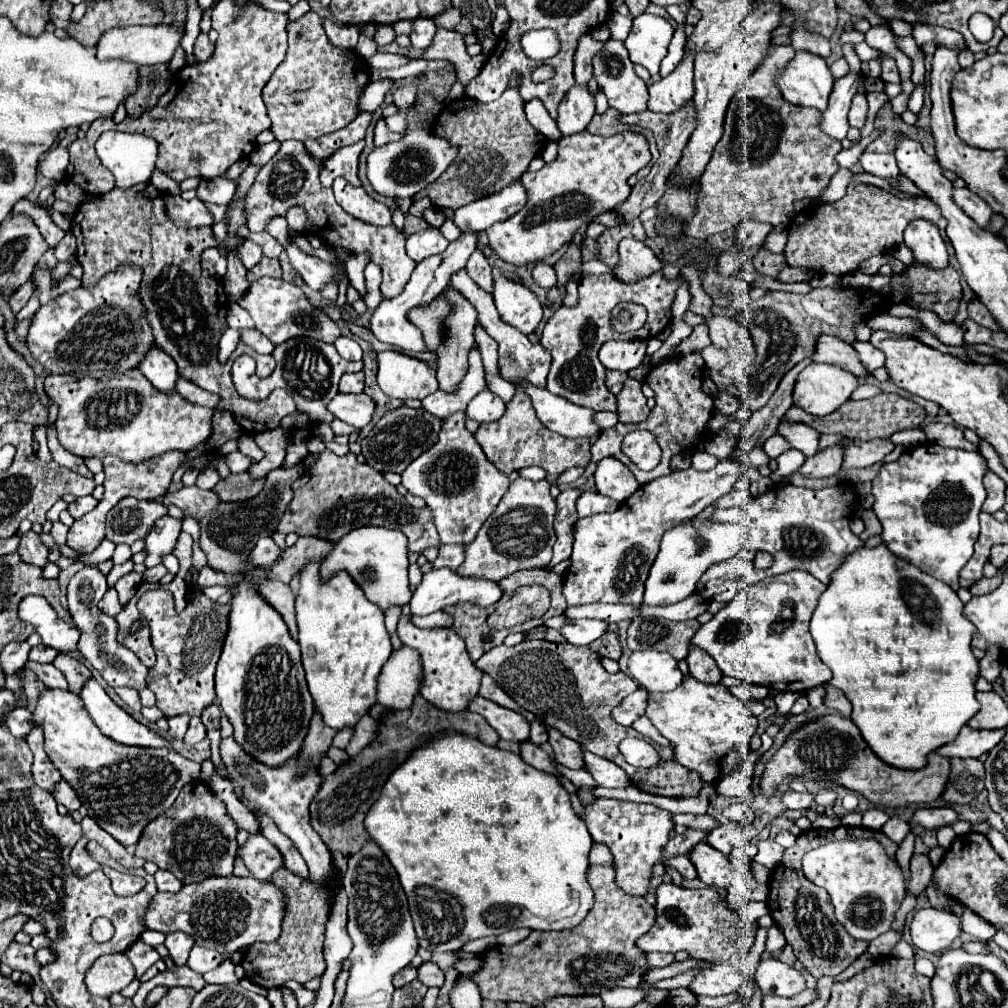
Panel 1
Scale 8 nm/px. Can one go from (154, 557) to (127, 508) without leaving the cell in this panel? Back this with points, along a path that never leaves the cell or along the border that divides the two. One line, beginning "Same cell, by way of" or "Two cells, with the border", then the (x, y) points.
Two cells, with the border (143, 540), (154, 526), (154, 523), (168, 515)

